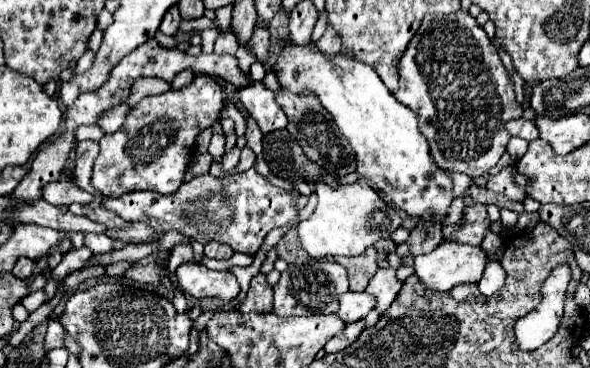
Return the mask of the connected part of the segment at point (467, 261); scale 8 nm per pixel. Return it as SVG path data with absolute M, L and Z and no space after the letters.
M442 241L432 253L426 255L416 255L414 257L414 267L416 267L416 275L420 277L420 281L430 289L430 291L450 291L456 285L462 283L472 283L478 285L478 281L482 279L484 267L488 263L488 255L482 247L474 247L474 245L464 245L458 241Z

